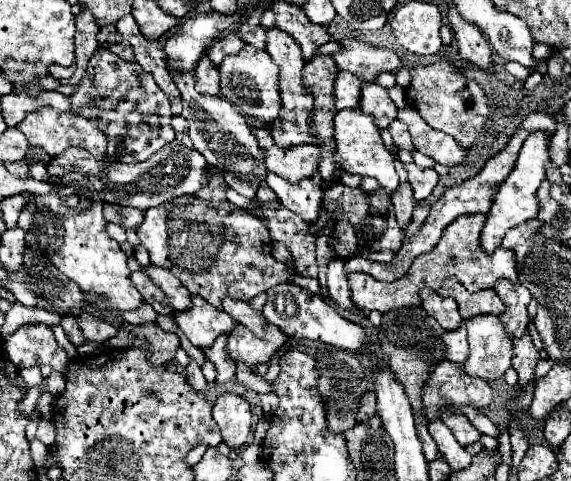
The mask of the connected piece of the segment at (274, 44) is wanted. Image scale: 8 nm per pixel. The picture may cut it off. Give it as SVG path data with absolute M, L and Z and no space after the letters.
M268 29L268 39L266 39L266 51L274 59L274 63L280 67L280 97L282 97L282 111L272 123L270 131L274 137L274 143L280 147L296 147L296 145L318 145L320 139L308 131L308 115L312 115L312 95L304 91L304 81L300 79L302 69L304 69L304 59L298 43L286 35L280 29Z

